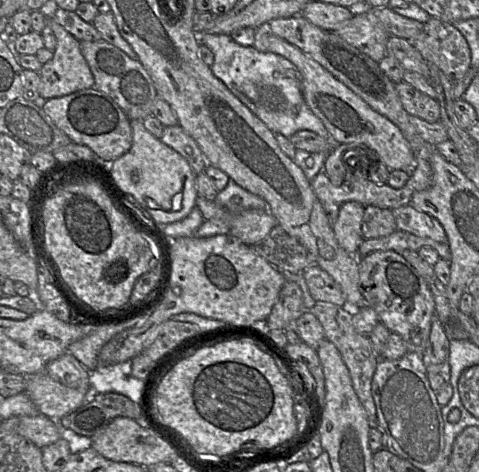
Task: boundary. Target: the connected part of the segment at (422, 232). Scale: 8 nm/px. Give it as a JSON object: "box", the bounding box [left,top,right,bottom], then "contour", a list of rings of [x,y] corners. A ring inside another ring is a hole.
{"box":[392,204,447,243],"contour":[[[410,204],[392,210],[397,230],[440,243],[447,242],[447,236],[440,222],[429,214],[416,210]]]}

